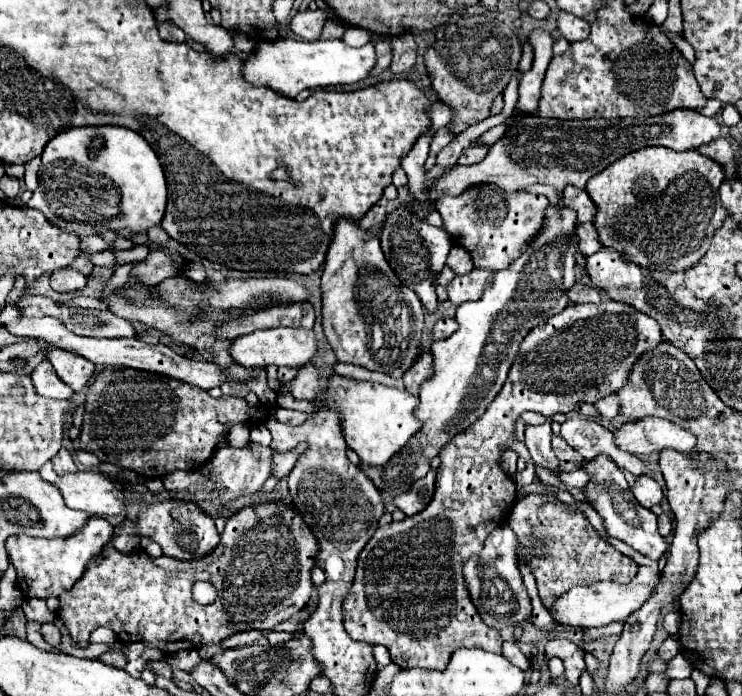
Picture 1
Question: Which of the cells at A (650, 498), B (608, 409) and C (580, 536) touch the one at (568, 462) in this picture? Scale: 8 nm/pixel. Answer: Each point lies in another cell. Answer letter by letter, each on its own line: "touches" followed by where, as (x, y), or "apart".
A: apart
B: apart
C: apart

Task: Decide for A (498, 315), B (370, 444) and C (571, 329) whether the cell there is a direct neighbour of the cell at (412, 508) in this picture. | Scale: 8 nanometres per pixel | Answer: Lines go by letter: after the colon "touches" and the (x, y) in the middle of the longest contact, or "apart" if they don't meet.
A: touches (411, 484)
B: apart
C: touches (431, 498)

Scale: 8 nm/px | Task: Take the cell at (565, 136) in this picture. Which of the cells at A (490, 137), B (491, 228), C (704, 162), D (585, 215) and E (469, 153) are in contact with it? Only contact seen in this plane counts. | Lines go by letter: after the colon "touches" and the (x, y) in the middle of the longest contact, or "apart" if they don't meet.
A: touches (501, 136)
B: touches (480, 184)
C: touches (638, 149)
D: touches (573, 185)
E: touches (478, 161)

